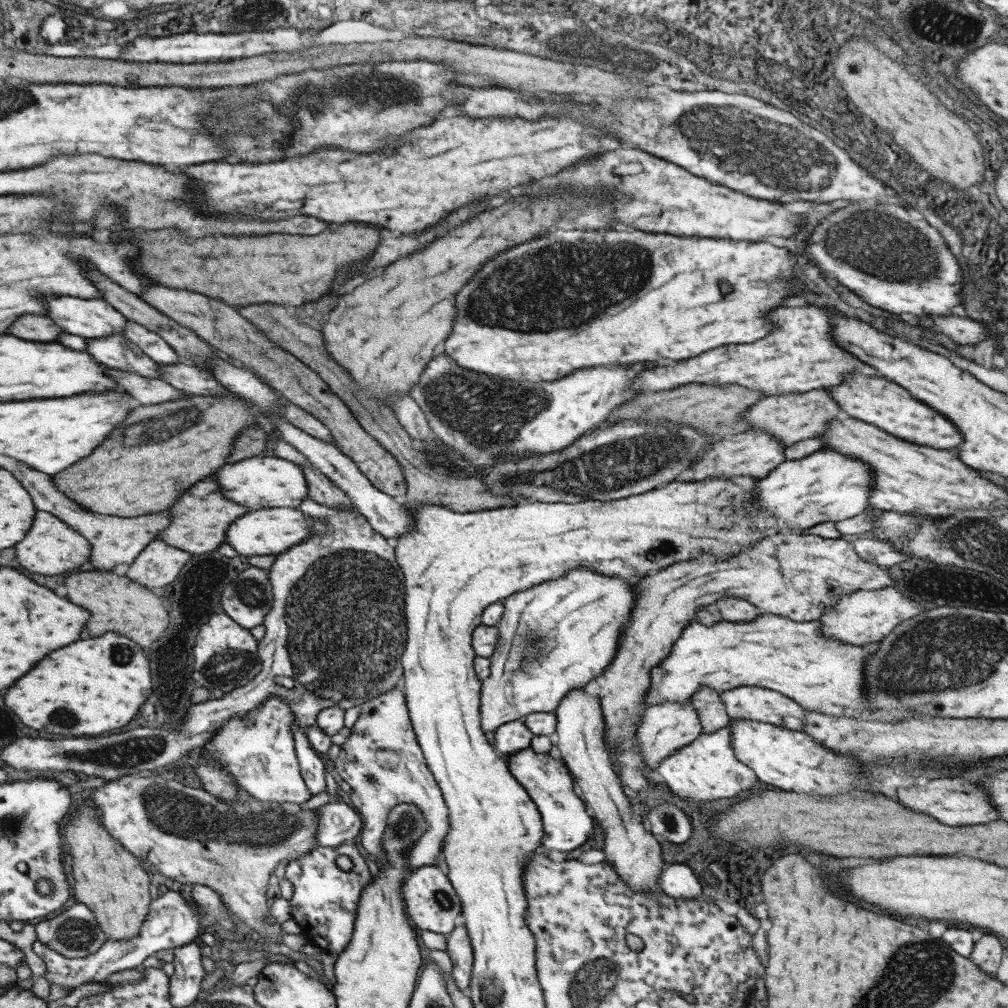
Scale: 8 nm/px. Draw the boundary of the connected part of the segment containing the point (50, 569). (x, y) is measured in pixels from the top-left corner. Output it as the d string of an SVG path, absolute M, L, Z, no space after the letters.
M39 512L39 520L35 520L35 528L31 528L31 536L27 536L27 540L23 540L23 544L17 544L17 558L29 572L55 576L55 574L73 570L73 568L81 566L83 562L87 562L89 544L83 536L79 536L69 526L65 526L53 514Z

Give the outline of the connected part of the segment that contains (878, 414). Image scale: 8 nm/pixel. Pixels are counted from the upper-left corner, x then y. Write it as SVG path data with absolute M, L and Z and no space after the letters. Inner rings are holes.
M848 372L839 386L823 388L852 419L872 424L905 442L939 450L951 449L962 443L959 429L946 416L923 404L899 385L879 376L863 376Z

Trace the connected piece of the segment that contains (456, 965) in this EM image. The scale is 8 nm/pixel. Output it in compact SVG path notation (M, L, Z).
M455 925L448 934L446 954L451 962L451 977L459 990L469 987L472 966L472 948L468 932L463 926Z

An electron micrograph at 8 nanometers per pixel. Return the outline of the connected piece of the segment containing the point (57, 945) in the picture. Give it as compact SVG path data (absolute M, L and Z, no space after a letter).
M77 902L60 912L59 916L51 917L51 920L33 922L33 925L37 941L52 948L57 954L72 959L93 954L107 939L98 927L91 909L87 908L86 904Z

